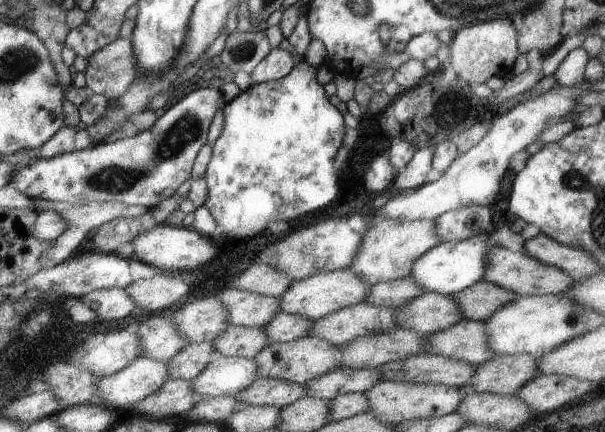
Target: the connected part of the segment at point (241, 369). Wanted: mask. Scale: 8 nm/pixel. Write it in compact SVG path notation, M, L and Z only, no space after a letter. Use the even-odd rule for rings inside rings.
M213 351L211 361L192 379L195 391L205 398L234 396L257 379L257 364L251 358L225 357Z

